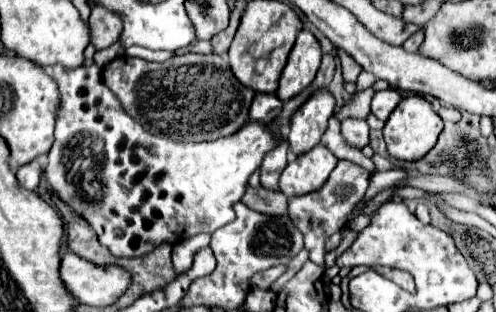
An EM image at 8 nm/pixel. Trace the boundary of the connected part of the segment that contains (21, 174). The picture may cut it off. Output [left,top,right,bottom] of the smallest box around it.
[16,162,42,190]

